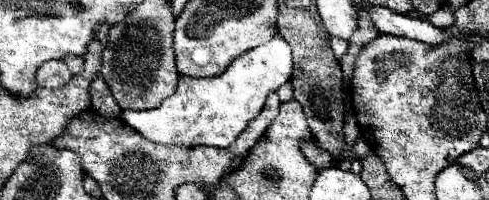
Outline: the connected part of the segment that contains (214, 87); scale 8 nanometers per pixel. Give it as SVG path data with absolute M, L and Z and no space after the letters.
M281 34L267 44L245 52L223 74L210 78L180 76L173 96L165 98L155 110L124 110L121 119L141 136L155 144L175 146L231 146L247 124L263 110L267 96L291 80L291 46Z

